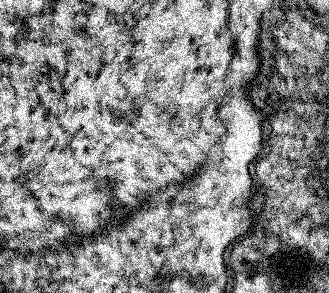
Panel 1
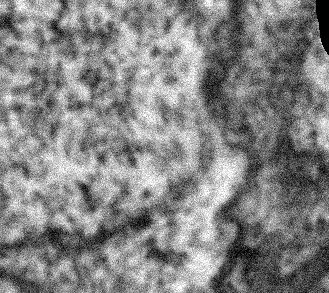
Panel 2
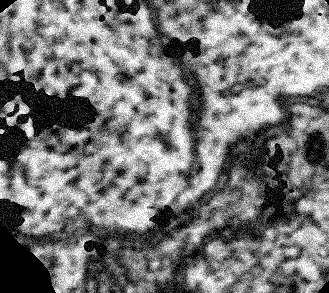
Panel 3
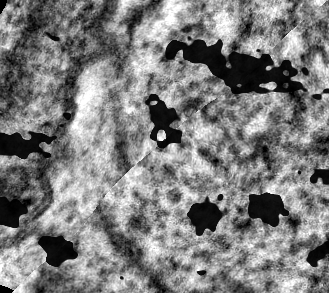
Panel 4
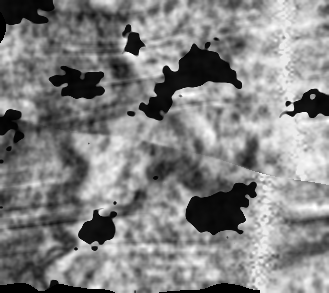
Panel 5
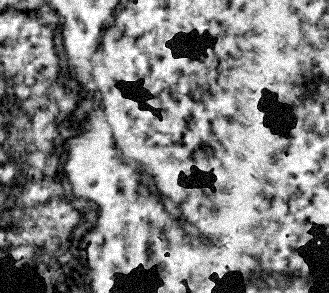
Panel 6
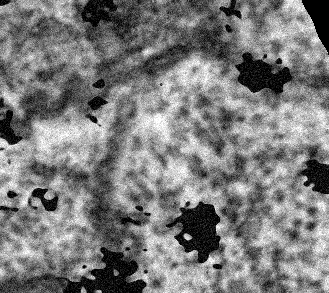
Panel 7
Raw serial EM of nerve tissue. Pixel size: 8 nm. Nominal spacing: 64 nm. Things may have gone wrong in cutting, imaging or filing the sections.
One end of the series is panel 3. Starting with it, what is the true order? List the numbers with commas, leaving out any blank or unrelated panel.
3, 7, 5, 2, 6, 4, 1

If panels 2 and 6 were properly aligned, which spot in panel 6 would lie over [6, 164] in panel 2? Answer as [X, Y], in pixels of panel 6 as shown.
[300, 193]

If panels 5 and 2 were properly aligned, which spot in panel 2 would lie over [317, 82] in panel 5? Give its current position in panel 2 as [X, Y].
[11, 94]

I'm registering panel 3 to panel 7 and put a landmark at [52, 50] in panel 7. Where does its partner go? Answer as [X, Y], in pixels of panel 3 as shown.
[320, 173]

